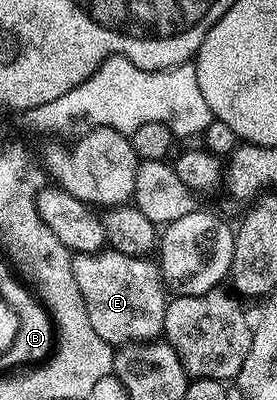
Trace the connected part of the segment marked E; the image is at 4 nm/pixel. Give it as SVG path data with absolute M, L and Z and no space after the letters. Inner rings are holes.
M110 249L97 255L76 254L71 260L77 289L81 289L85 309L89 309L89 322L97 337L110 343L112 348L155 341L163 335L169 295L158 266L149 262L148 258L137 259Z

